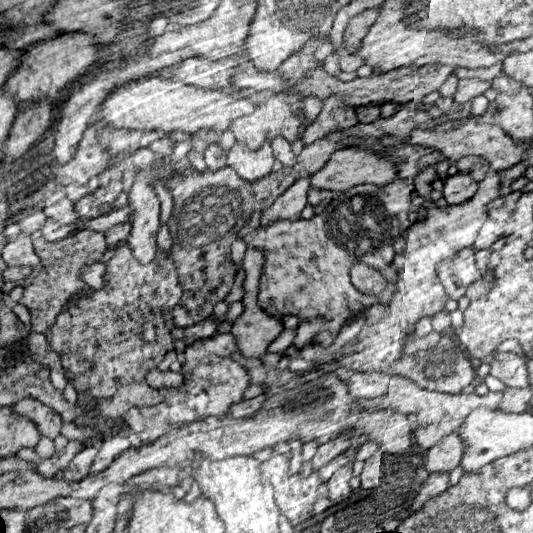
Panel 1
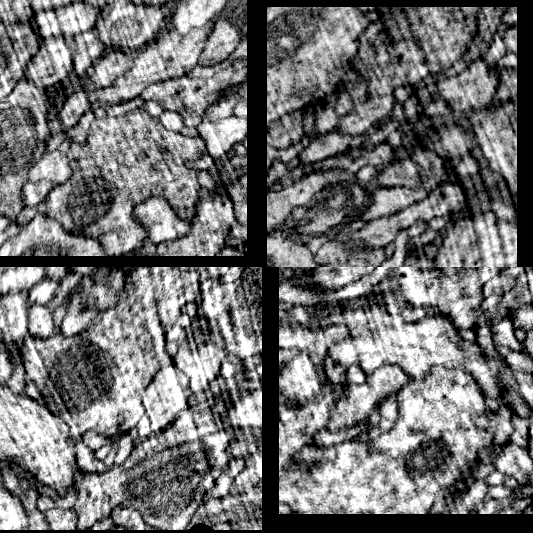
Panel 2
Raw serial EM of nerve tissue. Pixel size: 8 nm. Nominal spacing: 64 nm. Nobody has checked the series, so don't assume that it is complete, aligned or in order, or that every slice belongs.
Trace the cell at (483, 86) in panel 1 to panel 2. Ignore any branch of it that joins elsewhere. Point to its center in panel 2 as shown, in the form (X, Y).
(503, 335)

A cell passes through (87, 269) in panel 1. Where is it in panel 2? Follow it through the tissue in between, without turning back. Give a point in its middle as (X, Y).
(165, 226)

